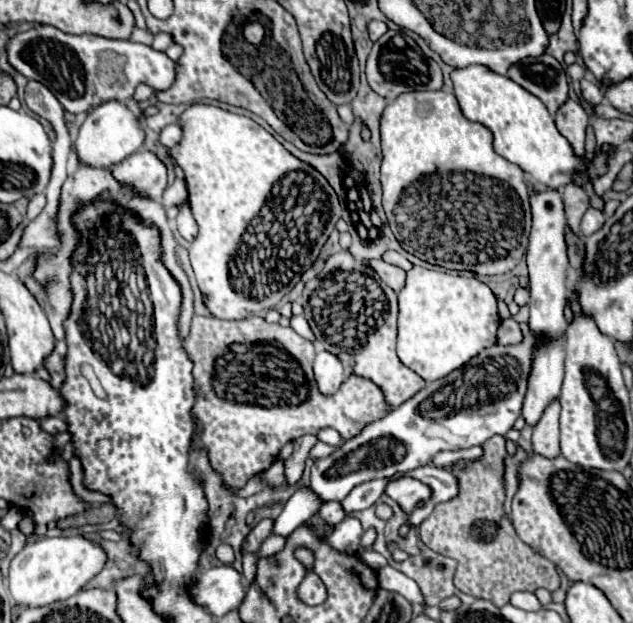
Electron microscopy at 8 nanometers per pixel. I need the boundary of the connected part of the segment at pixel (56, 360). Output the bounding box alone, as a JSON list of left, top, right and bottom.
[45,341,67,389]

